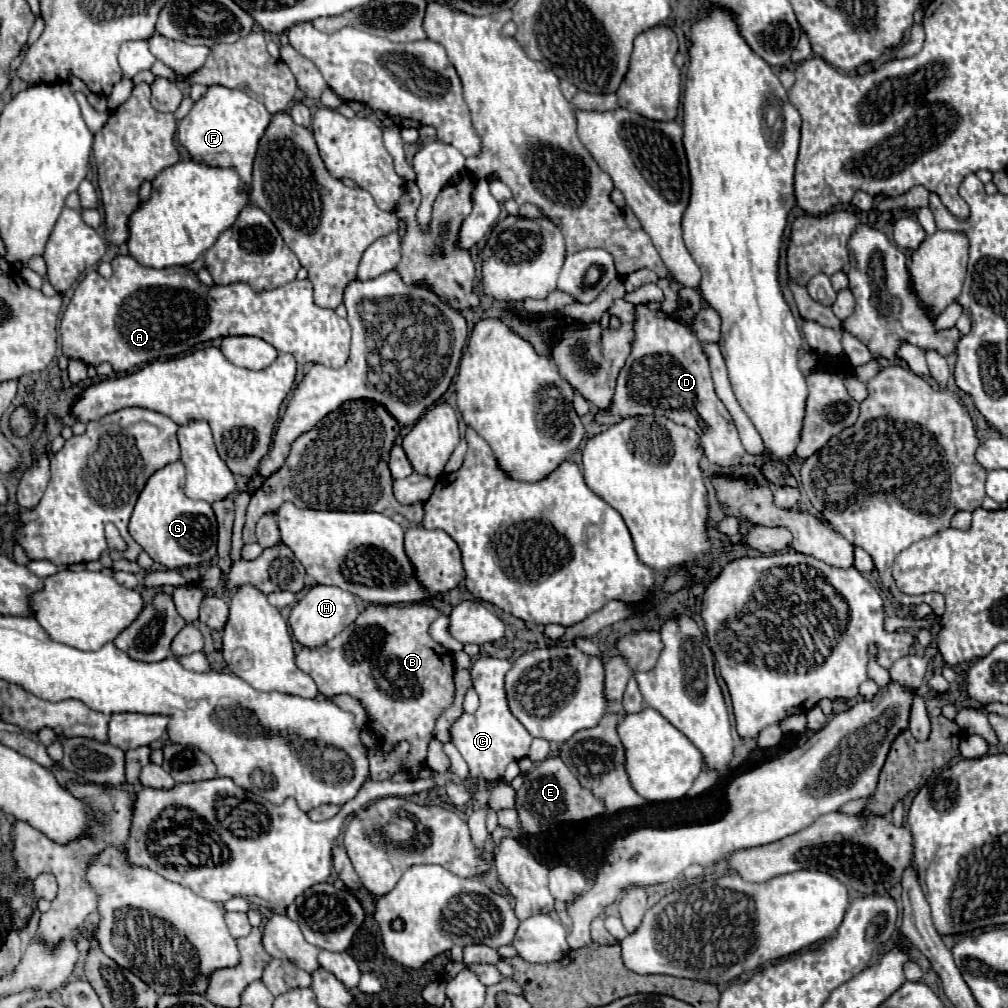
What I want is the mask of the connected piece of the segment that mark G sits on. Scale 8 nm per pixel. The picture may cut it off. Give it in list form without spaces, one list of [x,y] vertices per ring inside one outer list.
[[[172,462],[148,478],[130,518],[132,538],[150,554],[154,562],[166,568],[186,568],[210,562],[216,556],[216,516],[208,502],[192,500],[180,488],[184,486],[182,462]]]

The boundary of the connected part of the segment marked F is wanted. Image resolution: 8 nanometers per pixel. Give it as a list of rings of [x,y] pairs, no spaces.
[[[210,86],[190,110],[190,114],[178,122],[178,142],[188,150],[194,162],[234,168],[242,180],[242,192],[250,192],[252,186],[252,164],[256,158],[258,142],[264,136],[272,114],[242,90],[228,90],[224,86]]]

